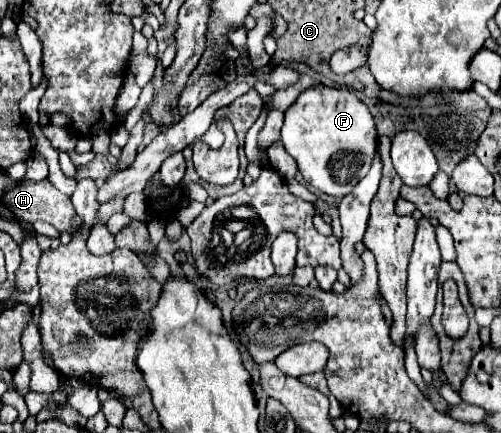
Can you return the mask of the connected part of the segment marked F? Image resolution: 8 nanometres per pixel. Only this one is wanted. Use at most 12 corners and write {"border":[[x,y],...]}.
{"border":[[317,84],[281,142],[319,192],[343,198],[377,150],[353,90]]}

